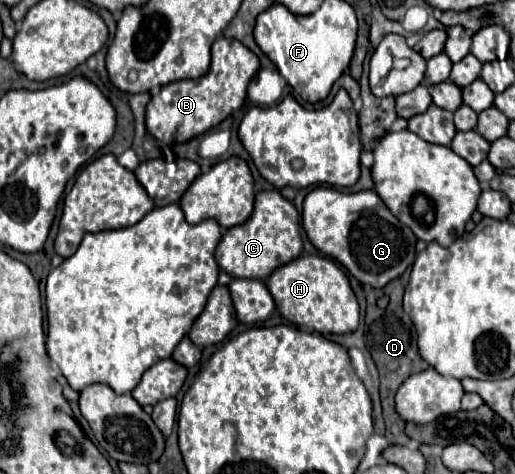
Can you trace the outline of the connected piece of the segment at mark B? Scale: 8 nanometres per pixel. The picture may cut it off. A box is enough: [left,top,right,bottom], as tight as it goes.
[146,38,260,144]

